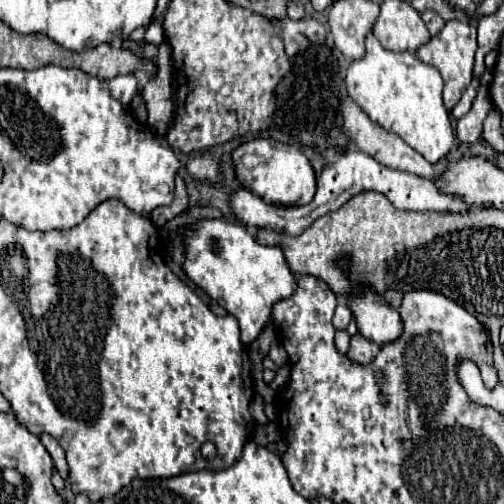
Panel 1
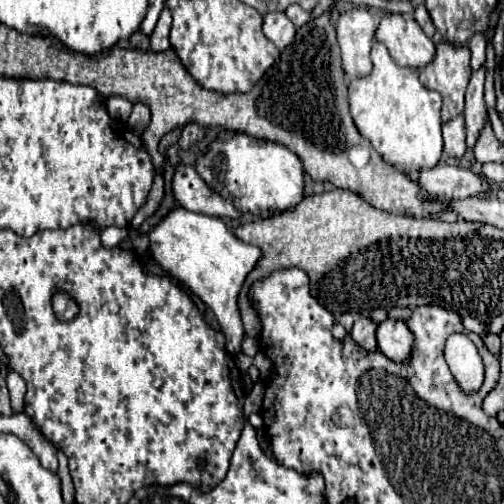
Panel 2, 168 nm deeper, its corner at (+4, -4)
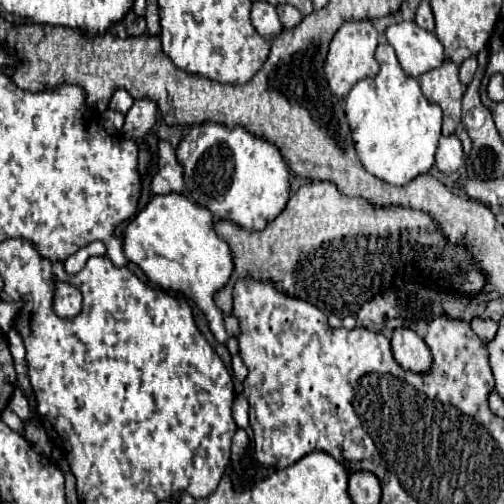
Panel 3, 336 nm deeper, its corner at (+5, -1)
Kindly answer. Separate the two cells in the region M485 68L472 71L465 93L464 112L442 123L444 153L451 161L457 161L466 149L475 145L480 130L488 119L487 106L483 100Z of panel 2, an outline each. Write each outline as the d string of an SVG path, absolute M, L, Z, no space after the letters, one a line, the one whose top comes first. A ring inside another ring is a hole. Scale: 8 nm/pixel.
M484 67L472 71L465 93L465 106L462 115L465 120L466 146L471 148L475 145L480 130L483 129L483 125L488 119L487 106L483 100L485 71Z
M462 114L442 123L442 136L444 142L444 153L451 161L457 161L465 154L466 131L465 120Z

